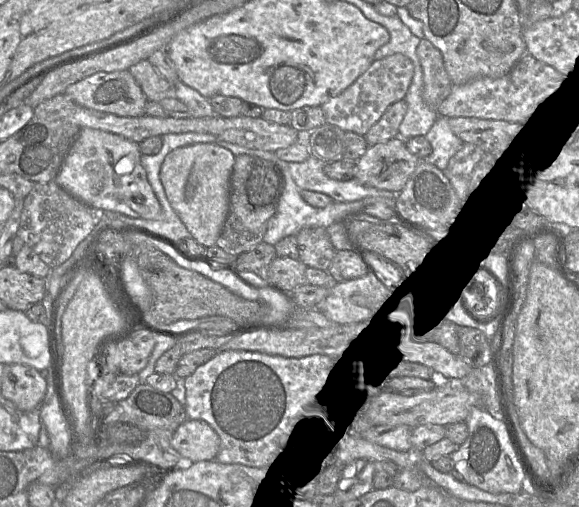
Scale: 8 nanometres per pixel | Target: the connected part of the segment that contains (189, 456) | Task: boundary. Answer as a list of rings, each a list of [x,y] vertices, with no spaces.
[[[186,419],[173,433],[172,447],[185,463],[197,463],[216,459],[220,450],[220,437],[203,420]]]

